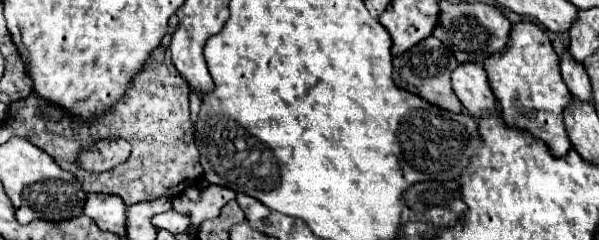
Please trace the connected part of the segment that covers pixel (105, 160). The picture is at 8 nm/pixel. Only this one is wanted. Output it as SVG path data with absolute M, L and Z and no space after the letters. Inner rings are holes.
M125 139L119 141L99 141L91 149L83 151L79 157L79 163L87 171L109 171L115 165L123 163L129 157L129 143Z

